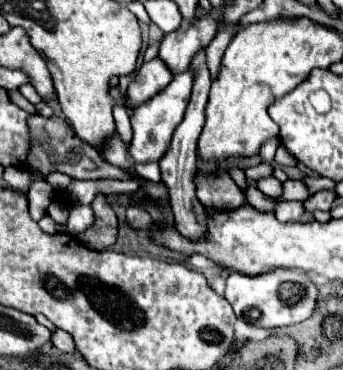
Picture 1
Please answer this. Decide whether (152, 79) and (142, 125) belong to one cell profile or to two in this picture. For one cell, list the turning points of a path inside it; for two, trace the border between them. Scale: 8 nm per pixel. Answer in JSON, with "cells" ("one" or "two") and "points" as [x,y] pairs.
{"cells":"two","points":[[130,109],[145,104],[145,101],[152,100],[159,91],[162,91],[171,83],[174,79],[174,74]]}

